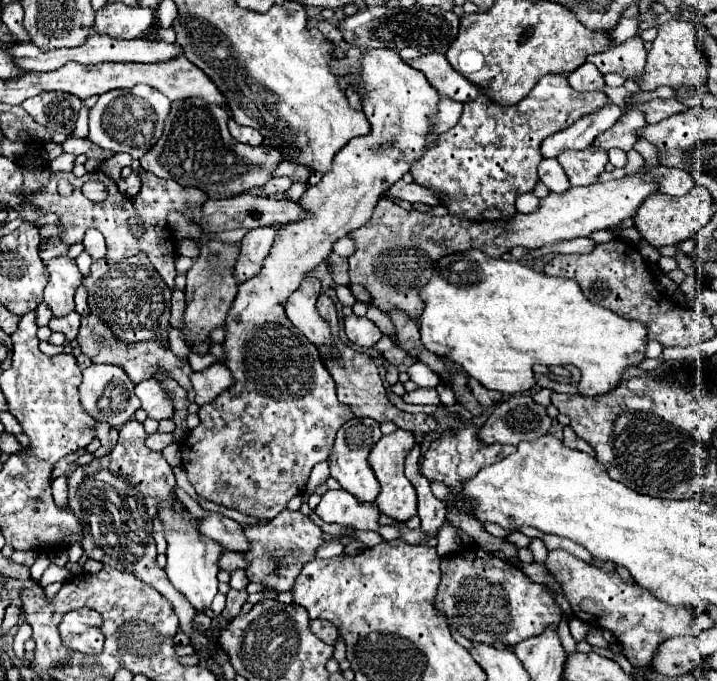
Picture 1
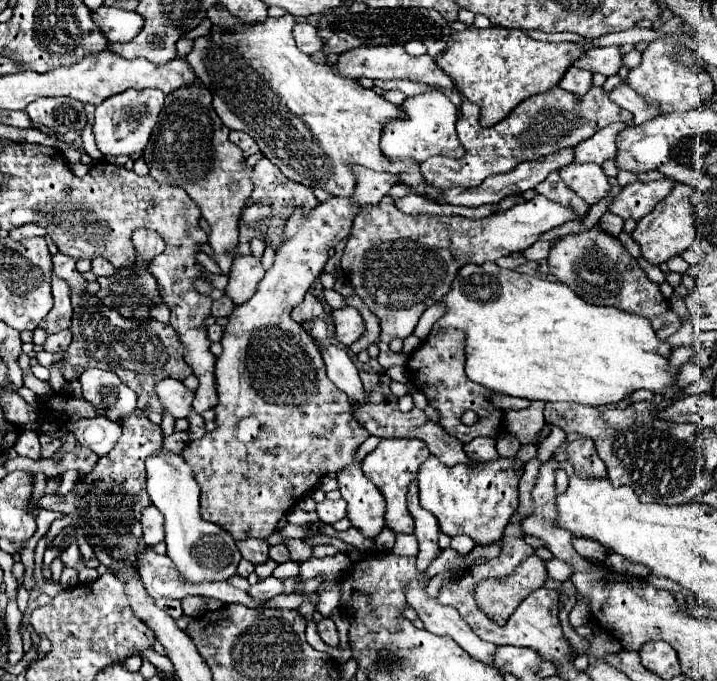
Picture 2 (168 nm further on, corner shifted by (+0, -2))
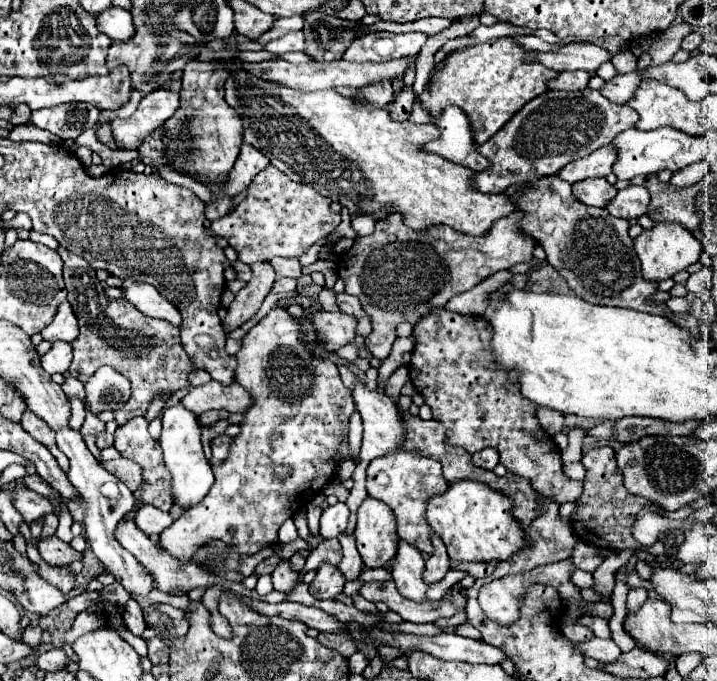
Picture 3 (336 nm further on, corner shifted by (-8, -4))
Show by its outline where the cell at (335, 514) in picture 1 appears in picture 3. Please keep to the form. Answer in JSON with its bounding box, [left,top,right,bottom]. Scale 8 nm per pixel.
[320,503,350,539]

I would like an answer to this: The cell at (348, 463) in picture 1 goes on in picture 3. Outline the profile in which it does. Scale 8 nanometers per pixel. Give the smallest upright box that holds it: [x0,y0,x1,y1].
[356,497,398,567]

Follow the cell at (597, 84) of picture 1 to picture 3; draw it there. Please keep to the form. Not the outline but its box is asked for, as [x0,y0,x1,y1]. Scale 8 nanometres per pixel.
[548,71,590,91]

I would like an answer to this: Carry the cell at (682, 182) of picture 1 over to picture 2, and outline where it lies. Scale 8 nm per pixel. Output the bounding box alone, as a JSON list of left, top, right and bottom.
[608,179,672,219]

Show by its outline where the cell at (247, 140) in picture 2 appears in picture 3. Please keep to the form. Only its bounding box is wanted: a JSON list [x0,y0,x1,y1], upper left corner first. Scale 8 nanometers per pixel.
[226,143,268,195]

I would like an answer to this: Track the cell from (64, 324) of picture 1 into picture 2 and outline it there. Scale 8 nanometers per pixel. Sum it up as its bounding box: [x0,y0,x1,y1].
[44,331,72,353]

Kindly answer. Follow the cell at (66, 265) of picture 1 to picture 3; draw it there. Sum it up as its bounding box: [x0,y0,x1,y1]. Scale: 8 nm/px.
[40,301,78,343]

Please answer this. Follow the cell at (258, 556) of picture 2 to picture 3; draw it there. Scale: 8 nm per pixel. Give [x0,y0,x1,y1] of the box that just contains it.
[272,559,298,593]

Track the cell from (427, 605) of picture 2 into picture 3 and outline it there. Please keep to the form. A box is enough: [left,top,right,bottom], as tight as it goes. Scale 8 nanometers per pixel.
[392,541,432,603]

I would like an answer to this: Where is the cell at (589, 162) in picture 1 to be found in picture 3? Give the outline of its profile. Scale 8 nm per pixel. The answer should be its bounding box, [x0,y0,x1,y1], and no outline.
[572,177,616,207]

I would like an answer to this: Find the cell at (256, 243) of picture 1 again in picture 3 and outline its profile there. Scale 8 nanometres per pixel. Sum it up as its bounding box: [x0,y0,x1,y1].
[222,263,276,333]

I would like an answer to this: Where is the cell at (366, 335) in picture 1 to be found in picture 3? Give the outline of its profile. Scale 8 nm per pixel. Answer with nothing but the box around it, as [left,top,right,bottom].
[312,311,358,351]

